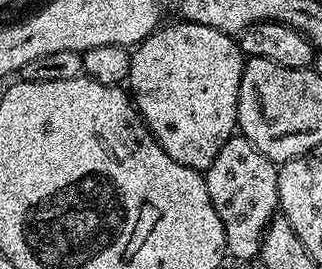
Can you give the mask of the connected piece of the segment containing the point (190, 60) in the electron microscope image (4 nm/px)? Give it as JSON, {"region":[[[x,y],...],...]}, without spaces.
{"region":[[[180,19],[177,22],[177,25],[161,24],[159,29],[131,50],[132,62],[126,85],[144,118],[144,124],[155,135],[166,155],[191,169],[207,171],[210,163],[214,163],[214,155],[222,151],[222,143],[237,132],[238,87],[242,83],[246,57],[241,53],[235,36],[193,21]]]}

